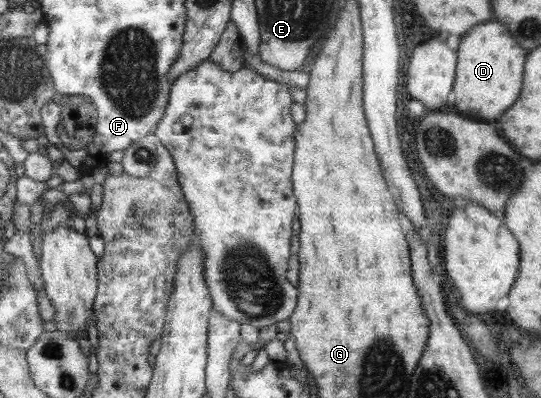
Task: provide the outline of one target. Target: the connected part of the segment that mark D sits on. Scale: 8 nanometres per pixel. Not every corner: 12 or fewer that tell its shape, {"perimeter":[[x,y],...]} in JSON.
{"perimeter":[[486,22],[454,40],[458,114],[494,120],[520,92],[524,50]]}

